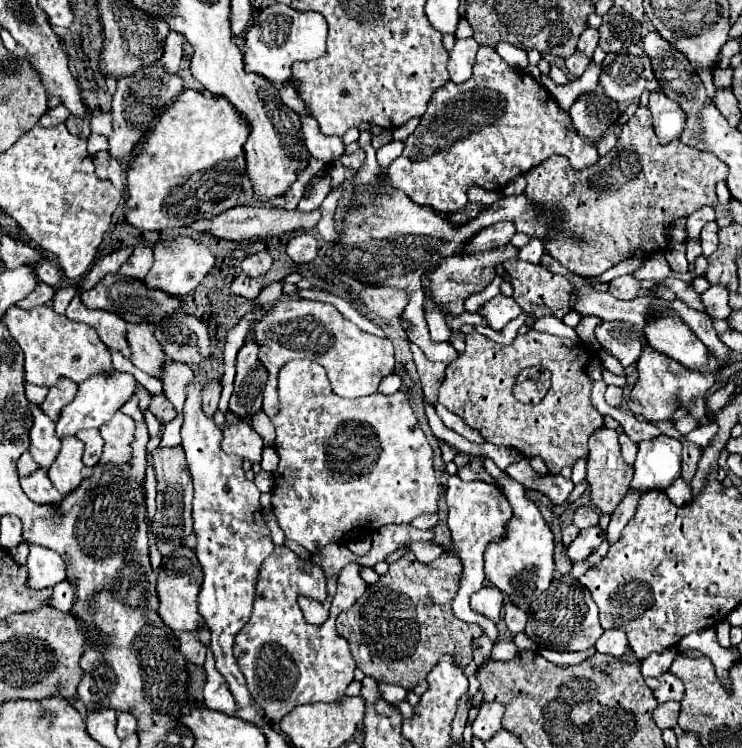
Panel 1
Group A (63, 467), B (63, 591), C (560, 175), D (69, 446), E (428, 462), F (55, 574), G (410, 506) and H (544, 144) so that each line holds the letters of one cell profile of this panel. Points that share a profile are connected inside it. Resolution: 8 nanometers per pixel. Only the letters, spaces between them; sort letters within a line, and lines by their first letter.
A D
B
C
E G
F
H

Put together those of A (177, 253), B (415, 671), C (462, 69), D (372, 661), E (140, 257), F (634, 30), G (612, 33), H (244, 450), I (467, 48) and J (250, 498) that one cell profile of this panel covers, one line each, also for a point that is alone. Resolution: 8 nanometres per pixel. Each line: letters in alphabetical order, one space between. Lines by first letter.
A
B D
C I
E
F G
H
J

